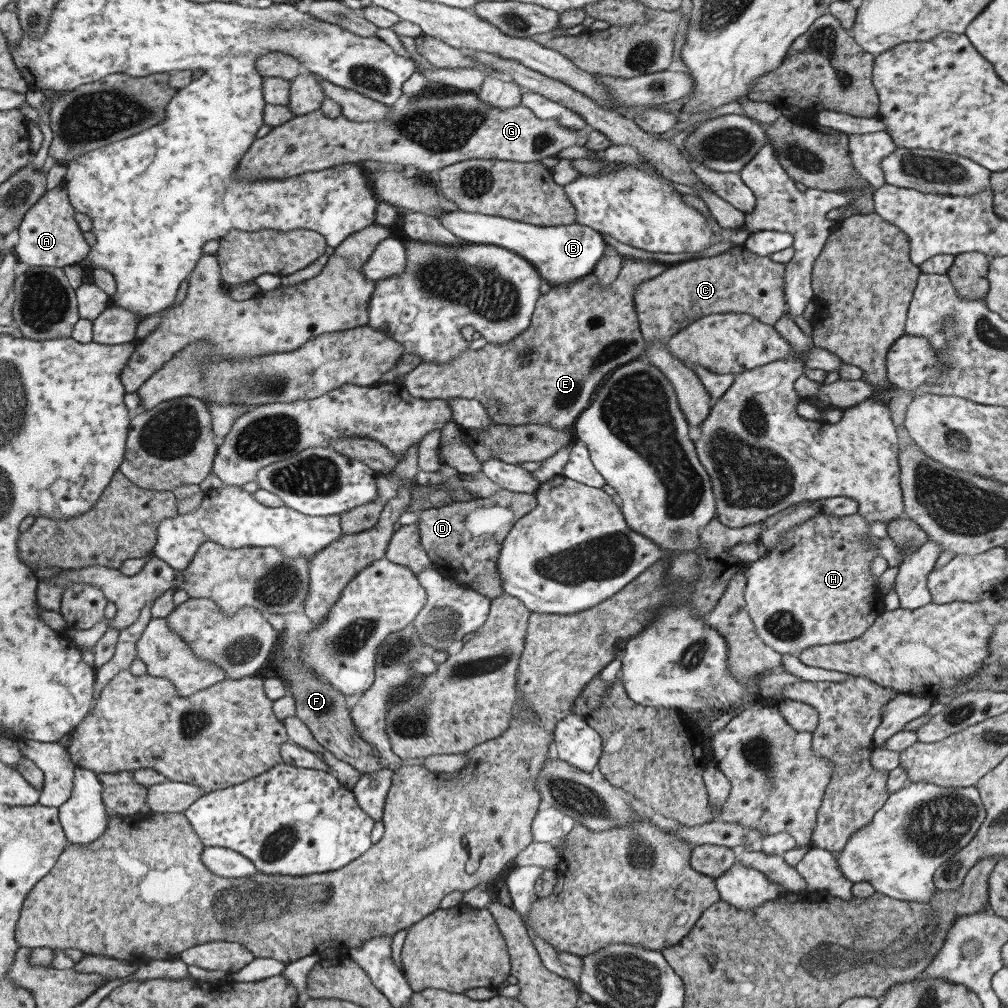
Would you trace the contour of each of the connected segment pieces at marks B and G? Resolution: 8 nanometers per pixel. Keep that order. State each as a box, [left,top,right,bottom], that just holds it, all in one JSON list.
[[436,209,606,285],[234,92,581,180]]

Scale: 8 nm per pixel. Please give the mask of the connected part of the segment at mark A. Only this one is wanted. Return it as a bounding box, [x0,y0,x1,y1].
[13,184,90,268]

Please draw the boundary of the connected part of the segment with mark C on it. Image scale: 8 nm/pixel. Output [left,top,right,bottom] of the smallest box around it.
[632,245,787,344]

